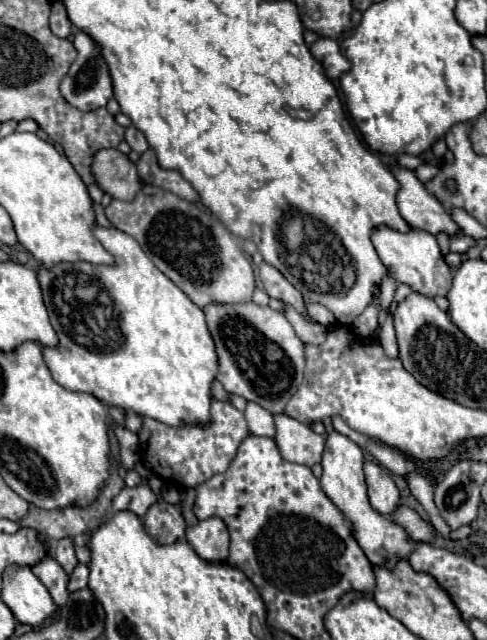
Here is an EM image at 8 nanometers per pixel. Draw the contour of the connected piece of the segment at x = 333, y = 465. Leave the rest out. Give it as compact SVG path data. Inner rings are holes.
M333 430L325 440L325 450L323 450L323 460L321 460L321 466L323 466L321 488L333 500L333 504L339 510L343 510L343 514L351 520L355 538L361 550L365 552L365 556L369 558L369 562L375 566L383 566L383 564L393 566L399 558L407 558L407 554L411 554L417 542L407 542L407 534L403 534L403 530L399 530L395 522L387 520L383 514L371 508L369 498L367 498L365 476L363 476L363 462L365 462L363 450L353 440Z

